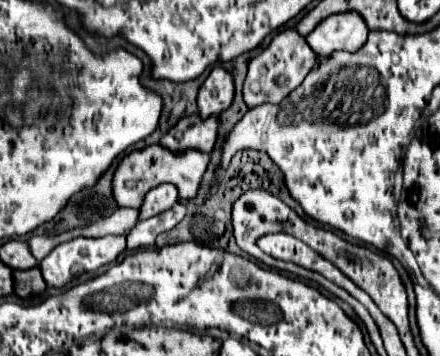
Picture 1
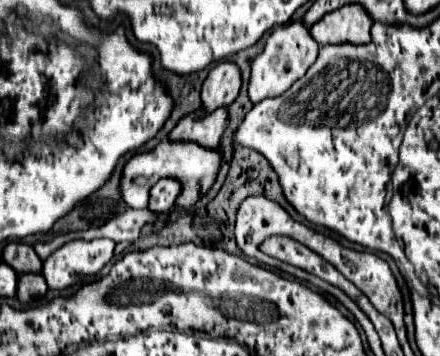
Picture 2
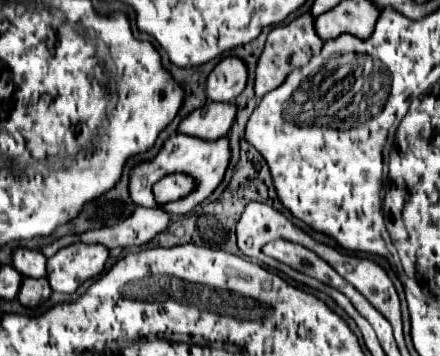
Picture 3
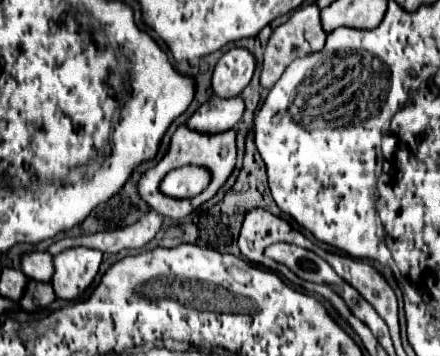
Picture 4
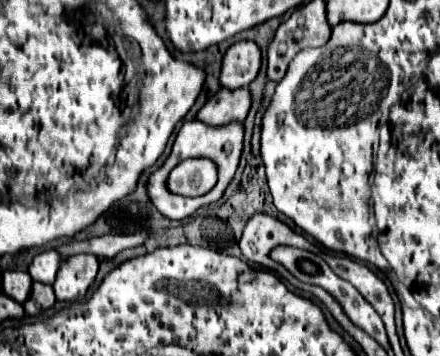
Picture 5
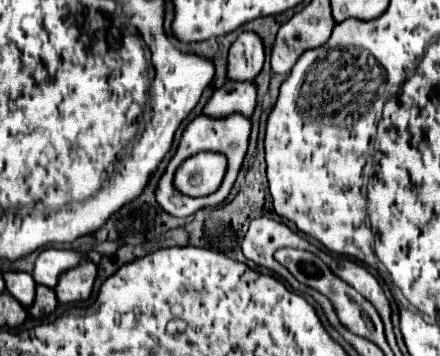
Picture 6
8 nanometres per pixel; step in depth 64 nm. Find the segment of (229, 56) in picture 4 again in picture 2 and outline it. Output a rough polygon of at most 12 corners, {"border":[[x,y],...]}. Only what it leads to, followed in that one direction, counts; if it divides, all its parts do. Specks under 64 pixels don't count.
{"border":[[220,62],[202,86],[208,112],[230,106],[242,88],[234,62]]}

